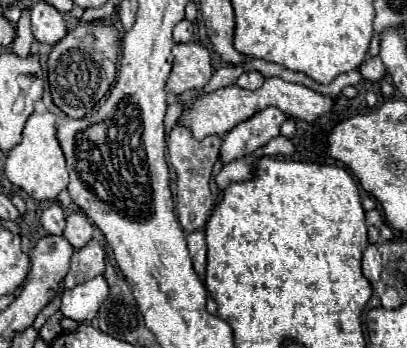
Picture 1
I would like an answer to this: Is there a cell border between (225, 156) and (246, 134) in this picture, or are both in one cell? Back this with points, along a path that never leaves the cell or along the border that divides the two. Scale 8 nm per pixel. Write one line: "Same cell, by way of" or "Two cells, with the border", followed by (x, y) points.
Same cell, by way of (236, 138)

